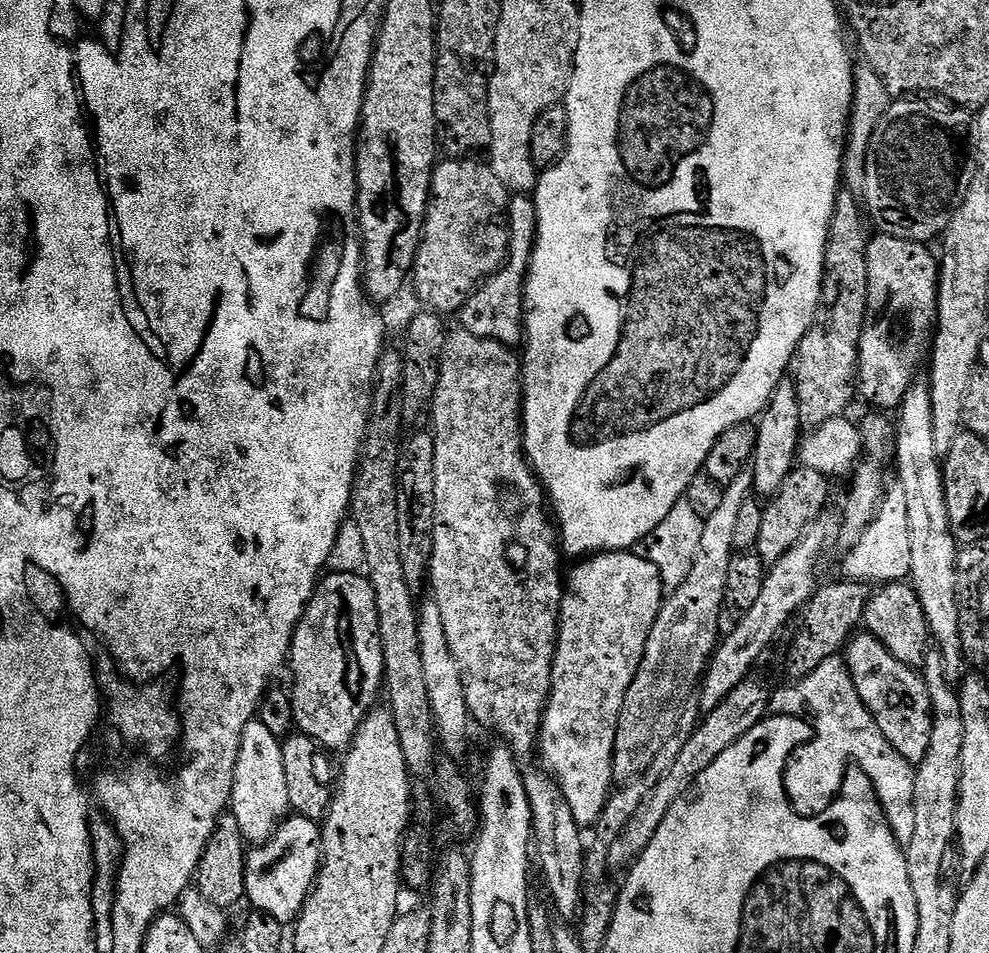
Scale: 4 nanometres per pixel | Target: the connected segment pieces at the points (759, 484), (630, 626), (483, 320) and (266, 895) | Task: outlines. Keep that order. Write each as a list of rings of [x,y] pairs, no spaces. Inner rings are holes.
[[[783,378],[778,382],[770,402],[760,413],[756,424],[756,449],[750,461],[752,486],[755,495],[771,498],[779,492],[782,482],[798,464],[798,447],[802,439],[802,425],[798,410],[798,394],[795,383]]]
[[[609,550],[599,554],[589,555],[581,559],[580,564],[572,572],[572,581],[569,579],[566,584],[564,601],[560,604],[560,626],[558,629],[558,639],[556,641],[556,658],[552,665],[552,694],[548,702],[548,707],[544,714],[542,725],[542,739],[538,744],[538,752],[544,755],[546,763],[552,767],[551,775],[557,784],[560,785],[560,793],[566,798],[570,810],[574,814],[577,824],[587,826],[595,825],[604,812],[604,807],[608,797],[614,788],[614,777],[612,775],[612,755],[616,753],[616,731],[620,721],[620,711],[626,698],[626,690],[630,690],[630,682],[638,674],[638,666],[644,657],[646,642],[650,638],[650,630],[660,613],[660,605],[666,599],[666,589],[658,574],[658,566],[654,566],[642,554],[637,554],[632,550]]]
[[[516,194],[508,201],[508,259],[493,276],[488,277],[458,313],[463,331],[478,338],[498,340],[516,346],[521,343],[524,330],[518,330],[524,319],[524,277],[532,260],[532,246],[536,238],[536,201],[531,195]]]
[[[307,814],[289,815],[276,833],[247,853],[245,890],[253,909],[285,922],[292,922],[304,911],[304,903],[316,885],[324,862],[324,834],[321,825]]]

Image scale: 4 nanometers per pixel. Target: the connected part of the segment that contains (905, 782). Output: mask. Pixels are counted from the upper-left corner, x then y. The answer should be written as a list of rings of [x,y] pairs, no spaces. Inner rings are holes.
[[[827,660],[807,676],[799,677],[792,682],[789,688],[780,688],[777,692],[775,689],[770,696],[770,708],[773,713],[798,717],[803,717],[806,713],[810,724],[812,719],[812,724],[816,727],[816,737],[795,748],[788,759],[788,765],[784,767],[784,793],[788,796],[788,802],[792,810],[800,816],[822,814],[840,795],[844,775],[855,762],[876,787],[876,797],[884,807],[884,813],[888,816],[888,825],[892,828],[896,839],[901,845],[907,846],[914,836],[915,828],[913,761],[902,758],[902,754],[898,754],[898,750],[890,746],[882,730],[878,730],[867,706],[848,708],[848,696],[844,696],[844,704],[836,700],[836,708],[832,708],[832,700],[824,696],[828,680],[836,680],[836,676],[828,672]],[[816,692],[820,692],[820,696],[816,696]],[[812,700],[816,700],[816,704],[812,704]]]

